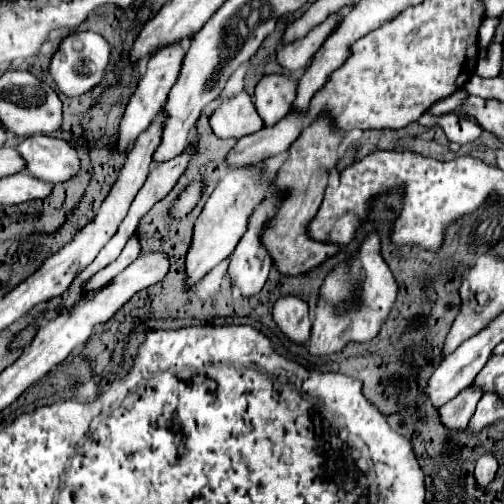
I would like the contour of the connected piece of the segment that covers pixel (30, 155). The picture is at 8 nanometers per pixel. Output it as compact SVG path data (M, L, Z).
M35 134L23 140L17 146L17 152L25 158L27 172L51 184L67 182L81 170L75 148L63 138Z

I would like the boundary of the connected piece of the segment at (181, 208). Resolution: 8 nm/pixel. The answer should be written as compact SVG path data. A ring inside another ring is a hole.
M193 182L193 184L189 184L189 186L181 192L181 196L177 198L175 208L171 210L171 216L181 218L181 216L185 216L187 212L191 212L191 208L193 208L193 206L199 202L199 198L203 196L203 188L205 188L203 182Z

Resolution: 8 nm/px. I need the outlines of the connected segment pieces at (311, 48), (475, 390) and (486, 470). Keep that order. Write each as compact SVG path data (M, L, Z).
M339 12L333 14L331 18L327 18L325 22L317 24L315 28L311 28L303 38L297 38L289 44L285 44L279 54L277 54L277 60L279 64L287 70L287 72L295 72L297 68L301 66L307 66L315 52L323 46L323 42L327 40L327 36L331 36L331 32L335 32L335 24L341 20Z
M471 384L469 388L459 392L459 396L455 396L455 400L449 400L447 404L443 404L443 408L439 408L441 422L453 432L467 428L481 396L483 396L483 390L475 384Z
M483 454L477 460L477 468L475 468L475 476L477 476L477 484L479 486L487 486L491 484L491 480L495 478L497 472L497 458L493 454Z

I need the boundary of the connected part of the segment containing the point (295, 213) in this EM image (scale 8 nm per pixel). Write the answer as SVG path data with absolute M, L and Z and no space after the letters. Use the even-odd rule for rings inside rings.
M327 118L315 120L311 128L307 128L295 144L289 148L289 158L279 168L275 184L277 188L287 188L287 198L281 202L279 212L275 214L275 220L267 224L267 230L263 232L263 244L267 246L269 254L273 256L273 262L279 272L297 276L303 272L309 272L311 268L319 266L327 258L339 252L339 246L311 240L307 236L307 224L311 224L315 212L319 210L319 204L323 200L325 188L327 188L327 172L335 168L337 164L337 148L341 144L341 136L331 128Z

